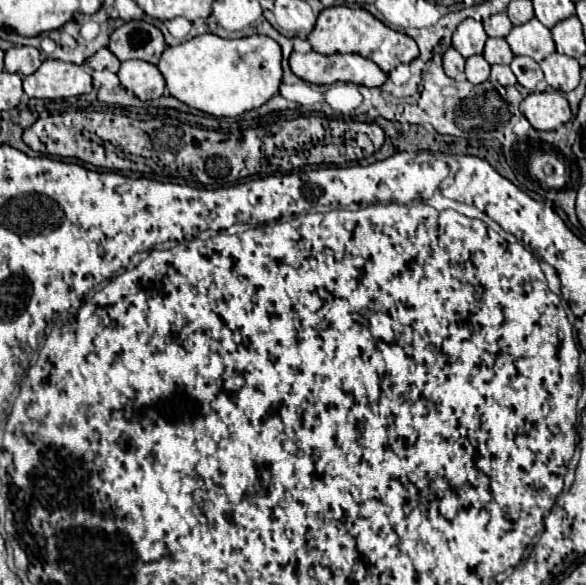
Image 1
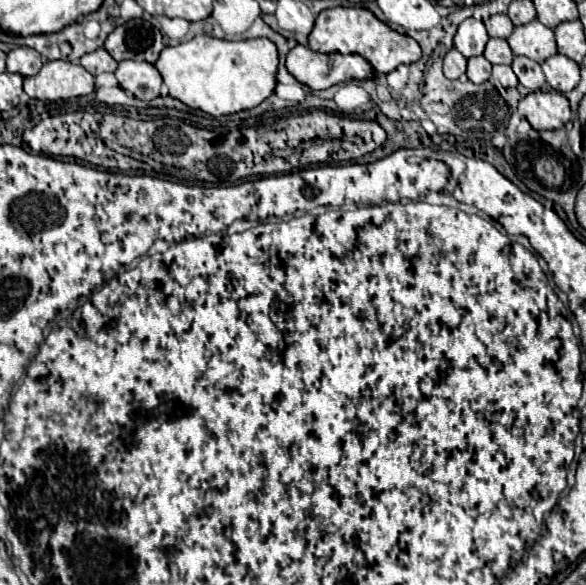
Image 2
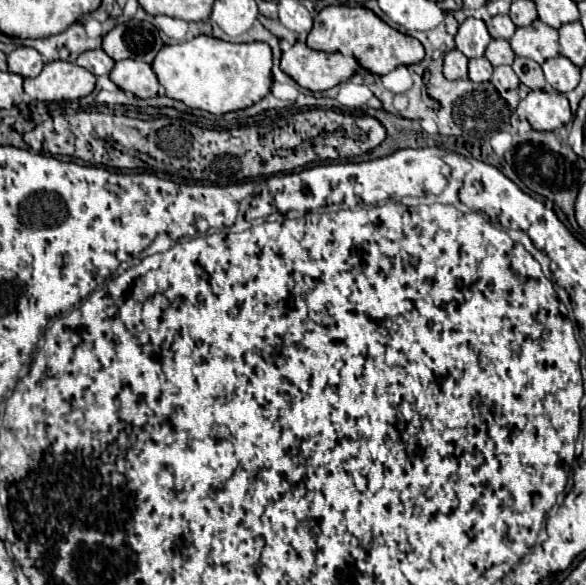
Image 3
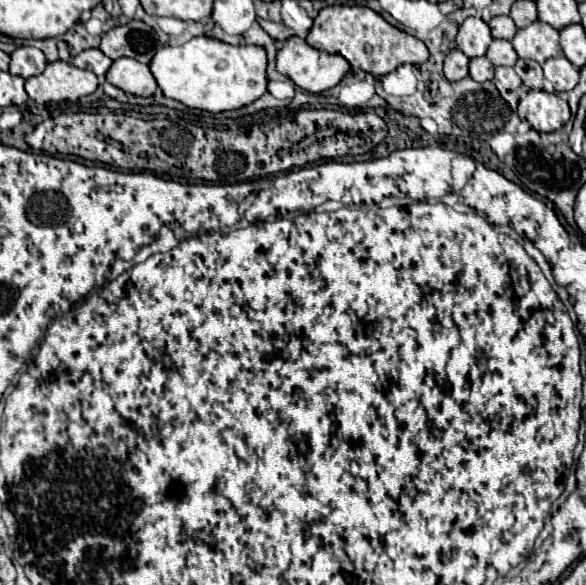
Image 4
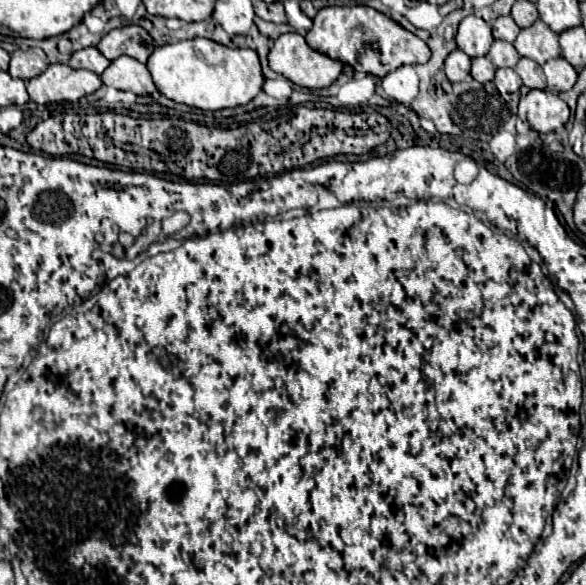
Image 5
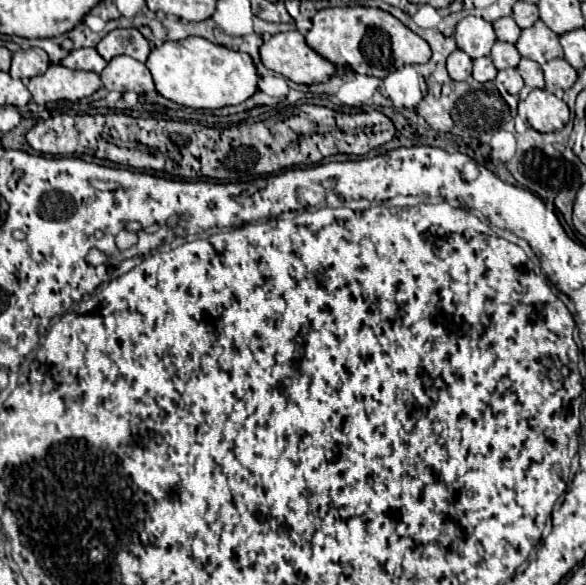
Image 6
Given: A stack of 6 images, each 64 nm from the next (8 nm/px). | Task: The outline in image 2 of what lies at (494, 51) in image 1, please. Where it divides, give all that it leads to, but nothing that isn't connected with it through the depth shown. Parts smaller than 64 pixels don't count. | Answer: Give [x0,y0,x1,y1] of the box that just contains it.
[484,38,514,64]

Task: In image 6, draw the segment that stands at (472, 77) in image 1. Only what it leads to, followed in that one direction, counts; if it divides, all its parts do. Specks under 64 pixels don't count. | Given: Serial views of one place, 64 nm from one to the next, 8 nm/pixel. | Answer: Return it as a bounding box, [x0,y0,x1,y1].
[472,56,498,82]

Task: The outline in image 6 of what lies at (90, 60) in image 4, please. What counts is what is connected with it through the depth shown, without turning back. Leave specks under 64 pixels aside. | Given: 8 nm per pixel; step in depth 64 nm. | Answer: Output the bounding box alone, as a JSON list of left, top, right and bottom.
[60,48,106,74]

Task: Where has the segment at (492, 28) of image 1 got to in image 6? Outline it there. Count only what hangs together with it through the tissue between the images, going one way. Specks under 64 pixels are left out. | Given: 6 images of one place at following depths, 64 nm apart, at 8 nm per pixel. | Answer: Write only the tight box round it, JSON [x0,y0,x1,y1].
[492,18,520,44]

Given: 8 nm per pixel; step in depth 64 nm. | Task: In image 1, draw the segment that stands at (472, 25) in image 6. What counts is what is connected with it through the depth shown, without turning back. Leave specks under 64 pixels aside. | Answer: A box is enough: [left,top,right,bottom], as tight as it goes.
[452,18,486,58]

